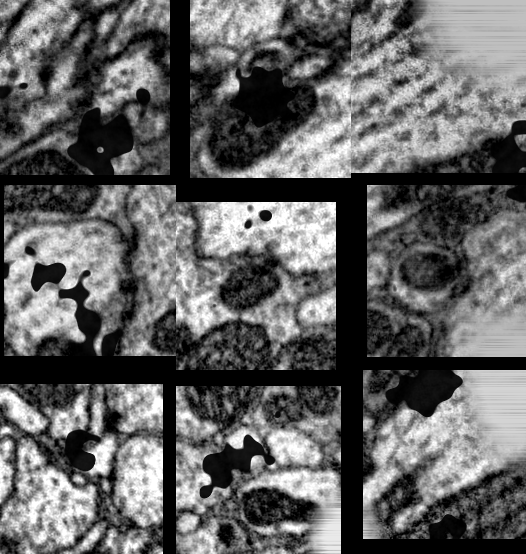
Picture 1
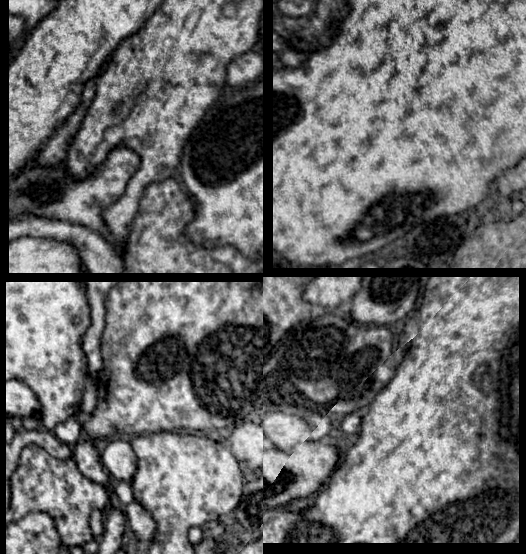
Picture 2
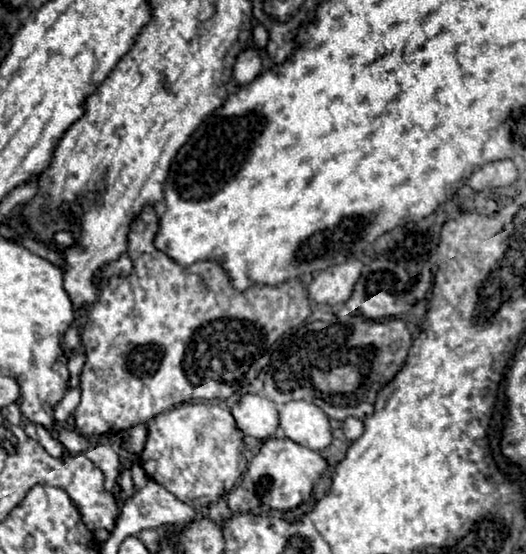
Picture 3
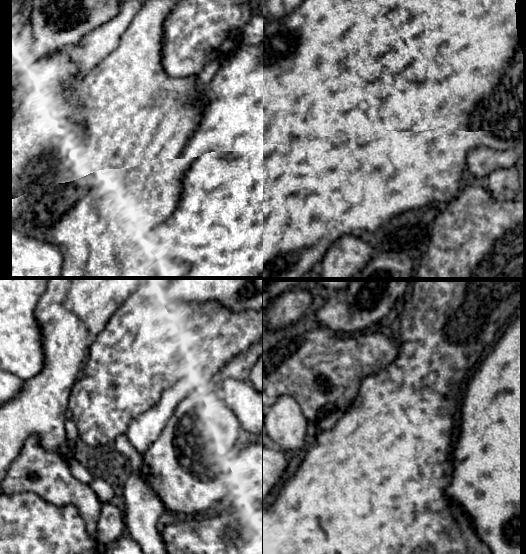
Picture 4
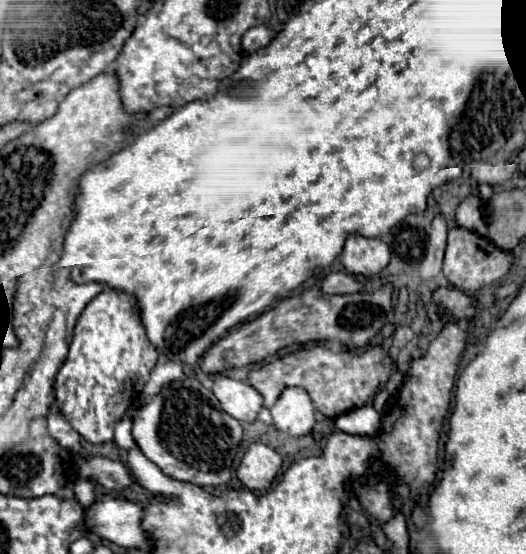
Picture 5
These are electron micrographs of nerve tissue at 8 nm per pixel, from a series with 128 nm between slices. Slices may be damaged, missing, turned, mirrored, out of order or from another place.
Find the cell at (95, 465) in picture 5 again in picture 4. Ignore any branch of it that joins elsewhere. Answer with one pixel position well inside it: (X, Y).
(144, 506)

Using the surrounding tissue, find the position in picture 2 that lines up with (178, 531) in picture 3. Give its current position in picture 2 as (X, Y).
(172, 552)

